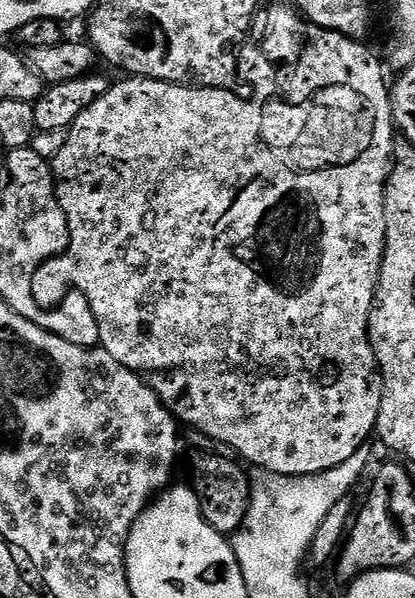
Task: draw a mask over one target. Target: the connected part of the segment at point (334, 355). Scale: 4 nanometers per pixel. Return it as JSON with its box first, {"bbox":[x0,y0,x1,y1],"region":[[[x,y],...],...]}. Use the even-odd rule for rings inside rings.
{"bbox":[33,31,395,475],"region":[[[338,31],[316,38],[304,57],[305,77],[299,90],[299,95],[308,99],[313,89],[339,81],[359,89],[371,101],[379,101],[379,131],[375,133],[375,145],[349,161],[303,171],[297,171],[297,165],[281,165],[275,151],[267,151],[259,143],[261,137],[257,131],[261,115],[250,100],[240,99],[234,91],[218,87],[165,83],[162,79],[140,77],[125,77],[122,83],[114,82],[95,105],[87,105],[70,125],[67,145],[63,145],[51,161],[57,196],[69,226],[69,247],[63,255],[56,255],[41,264],[35,273],[33,296],[37,304],[46,309],[58,307],[70,291],[82,291],[87,301],[91,301],[95,321],[99,321],[100,346],[111,353],[119,365],[141,376],[174,419],[210,435],[217,443],[234,447],[246,464],[254,463],[254,468],[276,475],[314,475],[343,465],[343,461],[348,461],[359,448],[370,442],[369,435],[371,439],[376,432],[381,412],[379,368],[369,343],[369,314],[377,300],[377,282],[385,256],[385,184],[389,181],[393,161],[395,128],[389,104],[391,87],[388,82],[385,84],[386,68],[383,63],[381,68],[380,61],[365,46],[364,42],[348,39]]]}

